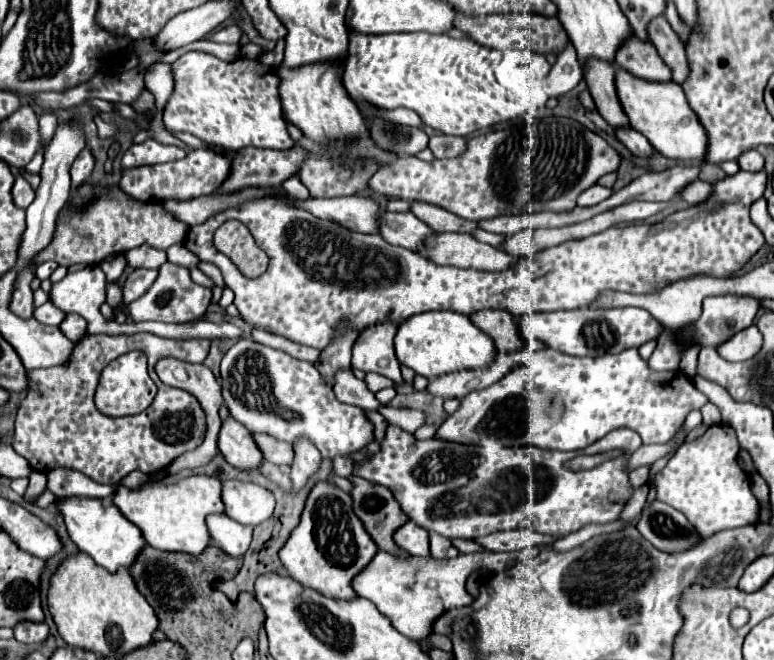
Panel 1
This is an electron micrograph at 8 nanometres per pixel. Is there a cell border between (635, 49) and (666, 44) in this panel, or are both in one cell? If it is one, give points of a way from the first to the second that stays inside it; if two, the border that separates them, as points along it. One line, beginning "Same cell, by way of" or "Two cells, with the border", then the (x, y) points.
Two cells, with the border (648, 39), (655, 45), (663, 62), (671, 69), (672, 80)

